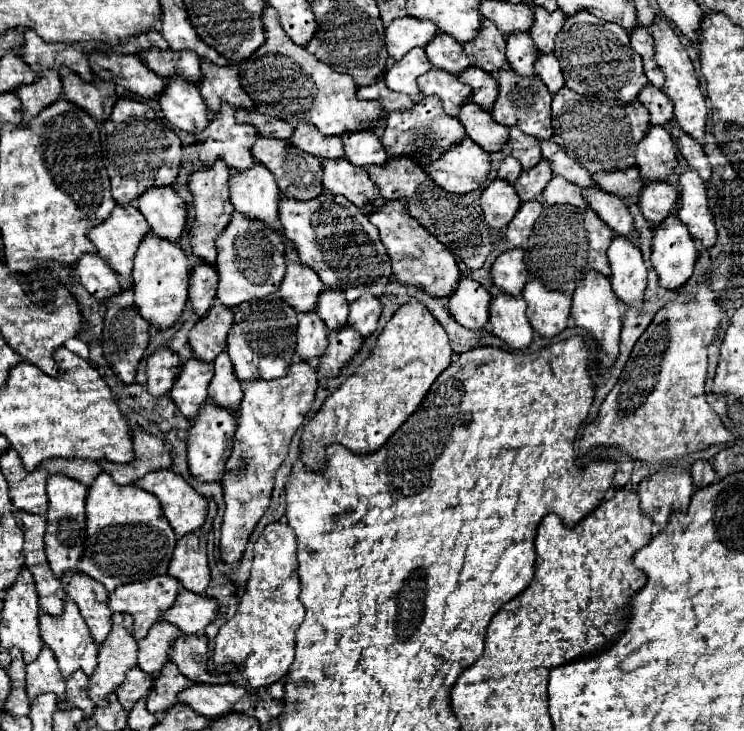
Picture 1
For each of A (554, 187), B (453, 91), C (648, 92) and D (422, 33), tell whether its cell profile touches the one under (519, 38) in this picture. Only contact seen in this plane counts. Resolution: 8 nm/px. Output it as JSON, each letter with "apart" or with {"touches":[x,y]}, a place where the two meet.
{"A":"apart","B":"apart","C":"apart","D":"apart"}

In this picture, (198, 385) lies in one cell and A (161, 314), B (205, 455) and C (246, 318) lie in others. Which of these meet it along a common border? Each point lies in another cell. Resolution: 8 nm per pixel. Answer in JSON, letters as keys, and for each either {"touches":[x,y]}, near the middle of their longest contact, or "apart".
{"A":"apart","B":{"touches":[198,408]},"C":"apart"}

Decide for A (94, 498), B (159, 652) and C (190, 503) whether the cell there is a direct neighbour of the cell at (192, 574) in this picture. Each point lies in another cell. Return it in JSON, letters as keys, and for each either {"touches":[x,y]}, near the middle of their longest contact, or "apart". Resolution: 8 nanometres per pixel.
{"A":{"touches":[171,554]},"B":"apart","C":{"touches":[191,531]}}

